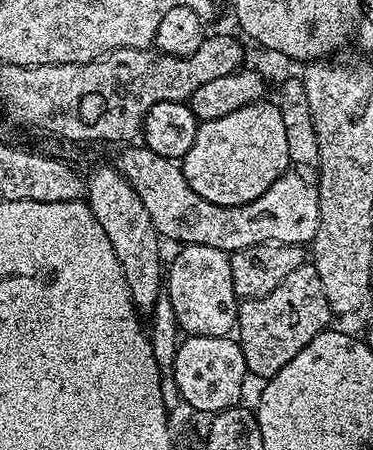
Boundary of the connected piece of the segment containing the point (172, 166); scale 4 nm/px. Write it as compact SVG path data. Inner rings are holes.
M130 143L116 160L116 168L122 172L124 179L132 183L132 191L140 195L140 203L144 203L148 216L156 227L159 238L170 241L178 241L182 245L203 245L204 247L216 247L220 251L231 254L244 247L256 247L260 243L274 242L275 245L300 245L309 246L316 235L316 227L320 227L320 199L318 187L313 180L310 181L298 171L288 171L260 195L260 199L252 199L252 203L243 205L221 205L220 203L208 203L192 187L188 187L188 179L184 179L182 166L178 161L169 161L164 155L156 155L156 151L146 148L142 143Z

